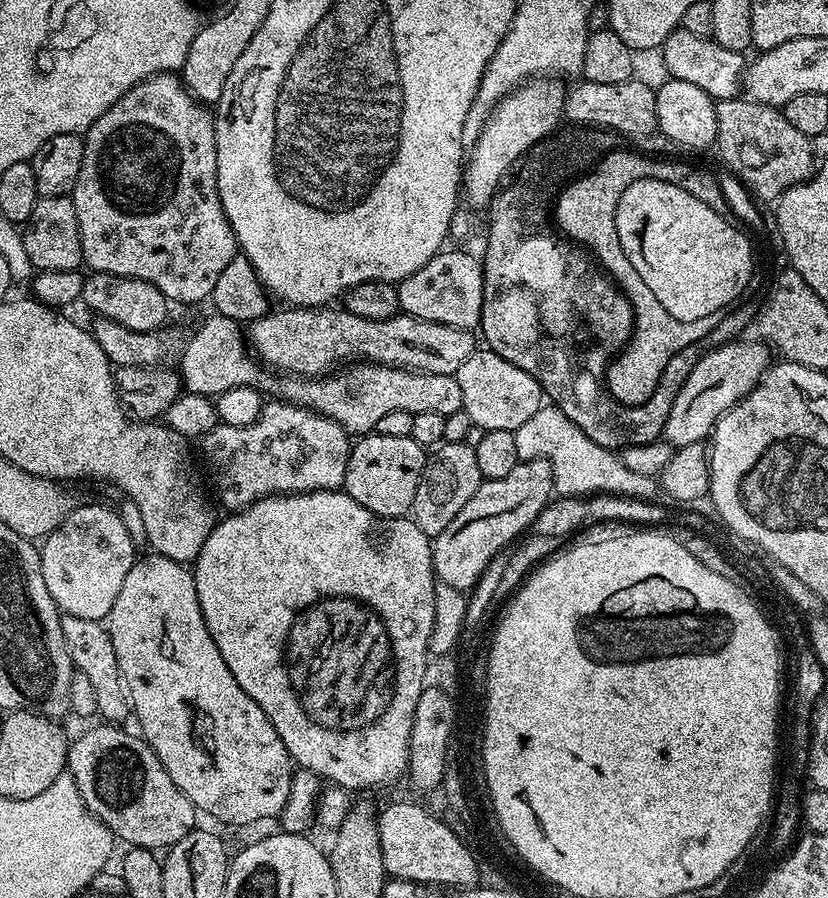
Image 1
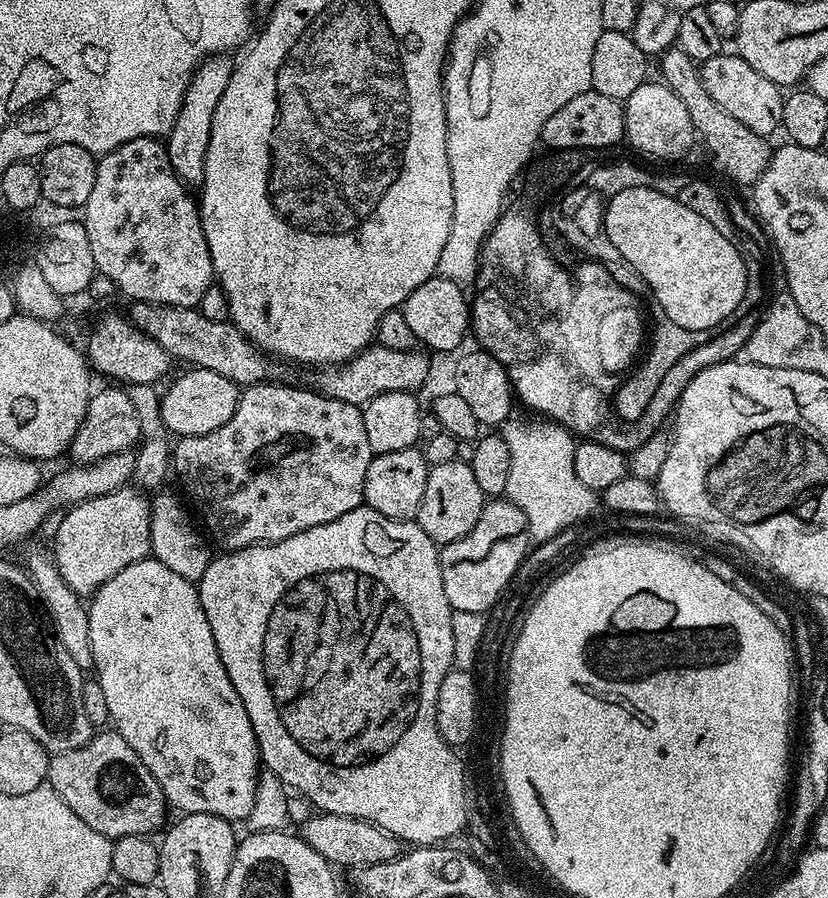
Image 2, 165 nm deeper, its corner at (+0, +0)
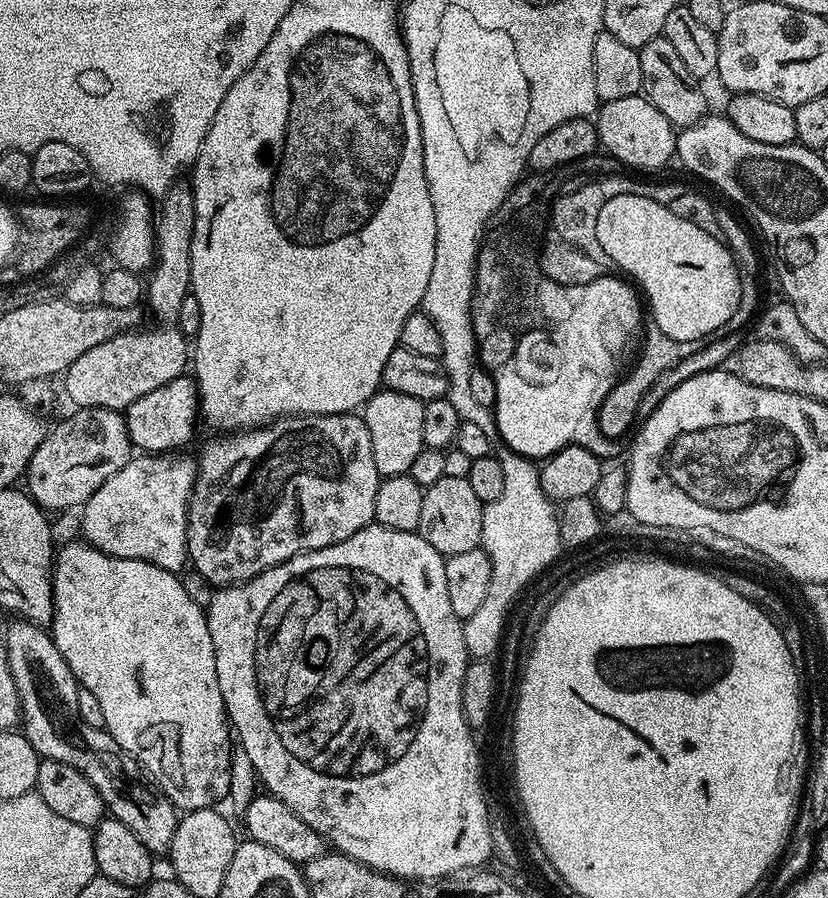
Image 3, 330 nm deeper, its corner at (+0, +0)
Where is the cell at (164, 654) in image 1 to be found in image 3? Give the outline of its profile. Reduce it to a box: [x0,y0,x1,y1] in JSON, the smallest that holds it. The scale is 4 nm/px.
[50,538,234,810]

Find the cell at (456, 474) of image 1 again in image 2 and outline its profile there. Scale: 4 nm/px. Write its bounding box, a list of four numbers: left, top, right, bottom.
[416,460,486,546]

